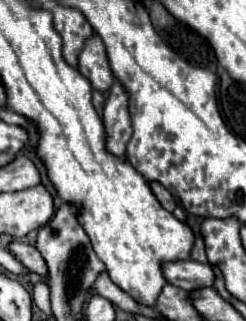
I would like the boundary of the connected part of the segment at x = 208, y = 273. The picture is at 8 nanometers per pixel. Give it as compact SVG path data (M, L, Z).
M181 259L181 261L169 261L161 265L163 277L167 283L179 287L179 289L195 289L195 287L207 287L213 285L213 271L209 263L197 263L191 259Z

